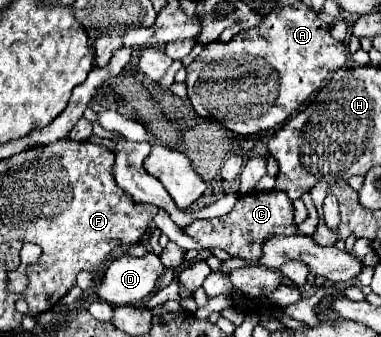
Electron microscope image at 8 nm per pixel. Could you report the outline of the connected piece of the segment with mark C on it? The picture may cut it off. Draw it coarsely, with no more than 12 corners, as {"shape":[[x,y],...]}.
{"shape":[[284,192],[238,196],[224,218],[194,220],[202,248],[260,258],[272,234],[298,234]]}

